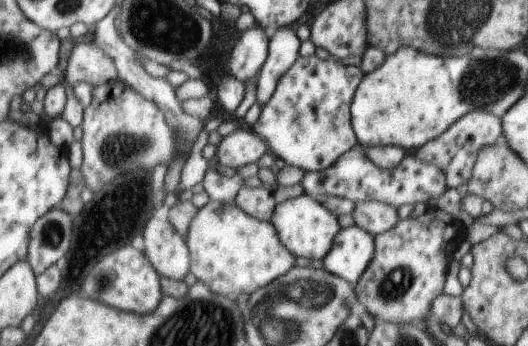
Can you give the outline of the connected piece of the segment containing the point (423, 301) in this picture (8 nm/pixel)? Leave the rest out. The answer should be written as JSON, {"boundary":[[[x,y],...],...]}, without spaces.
{"boundary":[[[427,208],[423,214],[398,220],[393,228],[379,233],[379,257],[367,269],[367,277],[355,283],[357,301],[371,317],[389,323],[421,323],[429,315],[429,305],[437,299],[449,265],[449,255],[455,251],[459,227],[447,213]]]}

